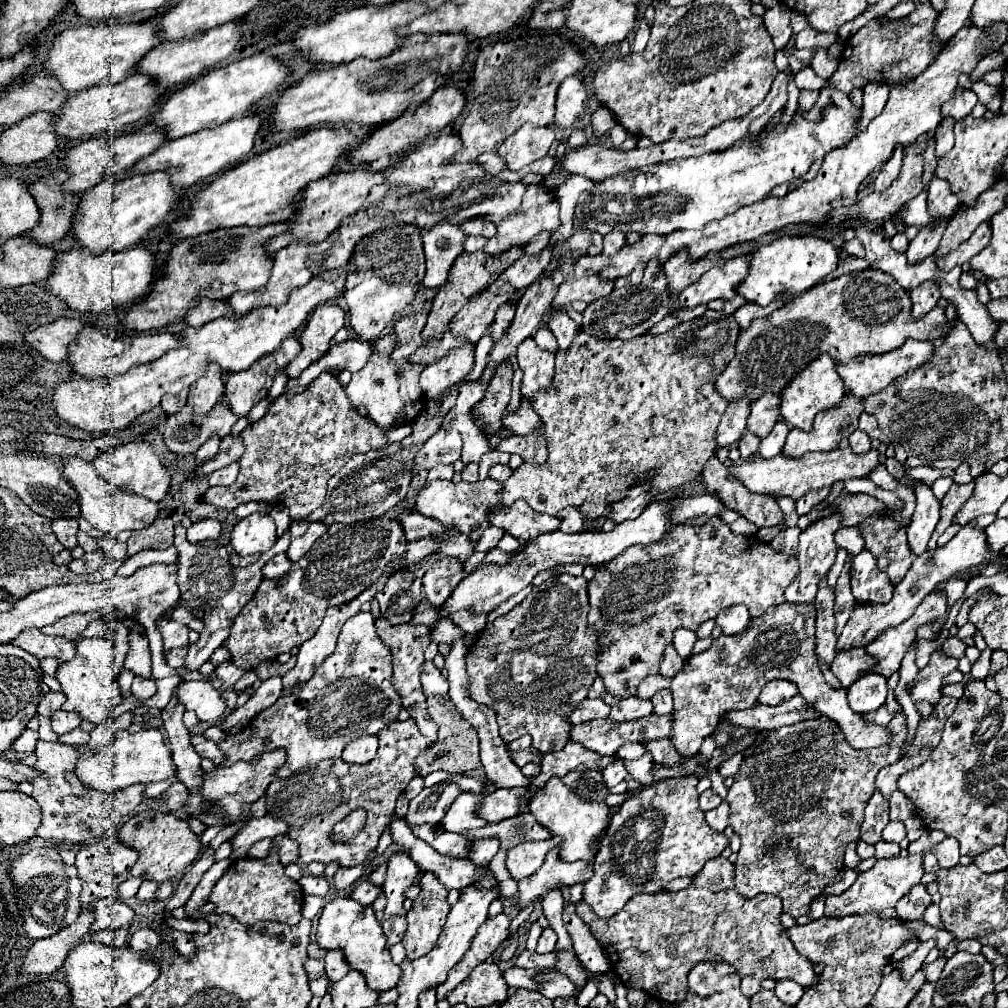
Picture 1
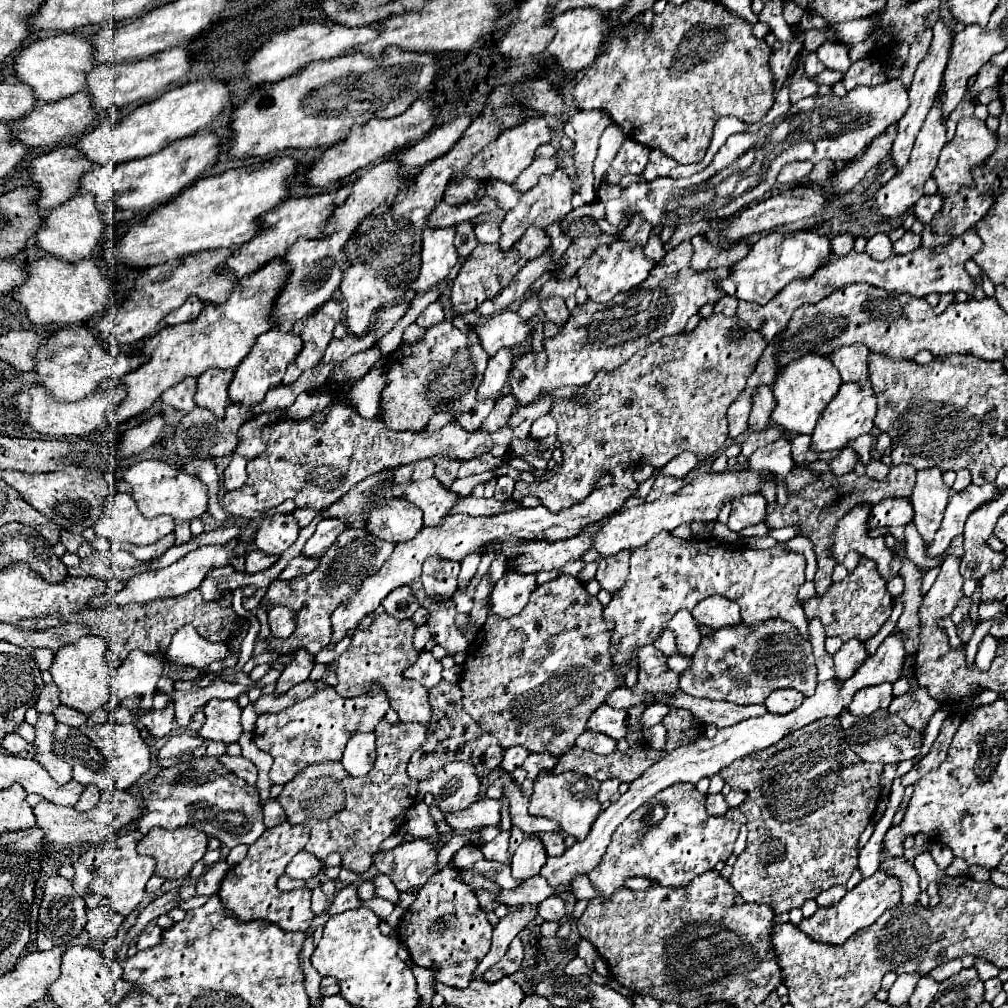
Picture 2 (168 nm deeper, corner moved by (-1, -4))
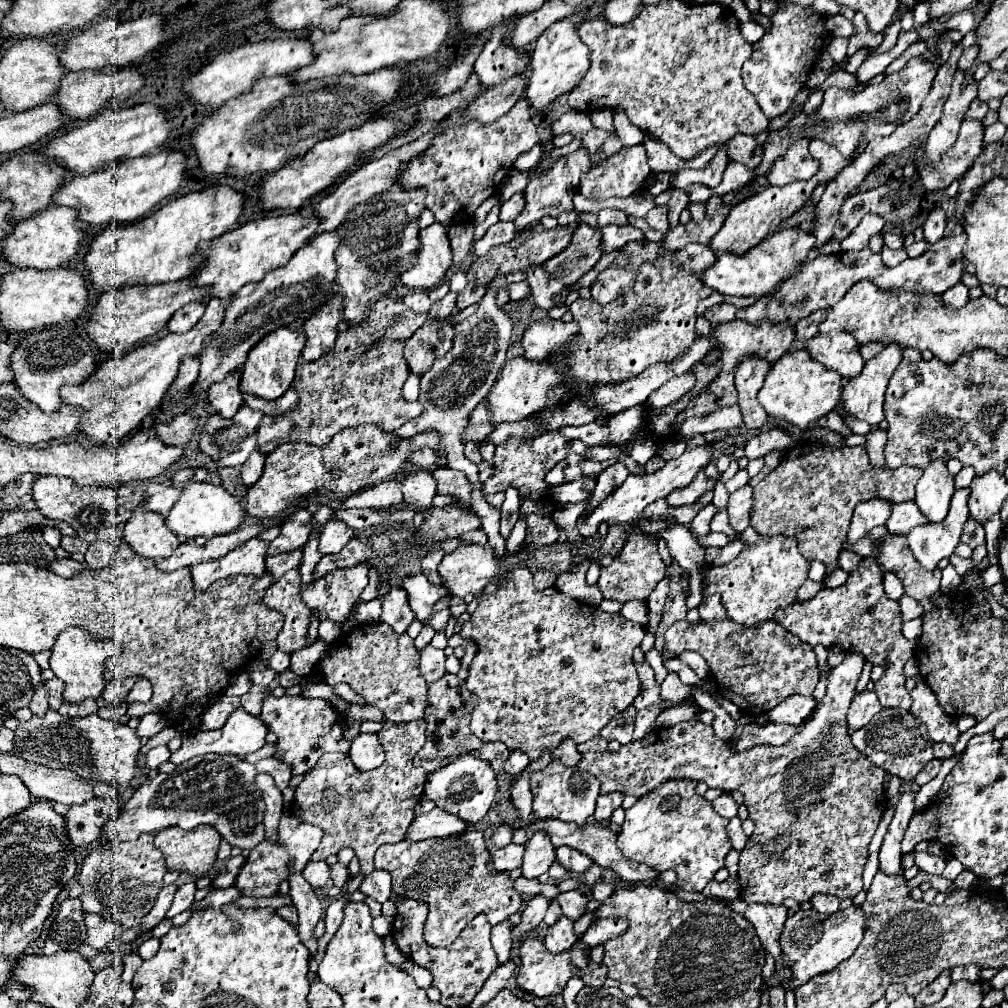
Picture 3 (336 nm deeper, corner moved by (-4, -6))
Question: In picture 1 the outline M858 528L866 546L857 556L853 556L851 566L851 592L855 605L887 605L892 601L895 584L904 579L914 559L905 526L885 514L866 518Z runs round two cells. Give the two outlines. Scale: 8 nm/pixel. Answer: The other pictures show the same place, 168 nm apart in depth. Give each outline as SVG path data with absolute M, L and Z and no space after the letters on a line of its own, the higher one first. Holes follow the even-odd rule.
M885 514L866 518L858 528L866 541L865 549L875 555L877 566L887 573L893 585L899 584L914 559L905 526Z
M863 549L853 556L851 592L855 605L887 605L892 601L894 587L887 573L877 566L875 555Z

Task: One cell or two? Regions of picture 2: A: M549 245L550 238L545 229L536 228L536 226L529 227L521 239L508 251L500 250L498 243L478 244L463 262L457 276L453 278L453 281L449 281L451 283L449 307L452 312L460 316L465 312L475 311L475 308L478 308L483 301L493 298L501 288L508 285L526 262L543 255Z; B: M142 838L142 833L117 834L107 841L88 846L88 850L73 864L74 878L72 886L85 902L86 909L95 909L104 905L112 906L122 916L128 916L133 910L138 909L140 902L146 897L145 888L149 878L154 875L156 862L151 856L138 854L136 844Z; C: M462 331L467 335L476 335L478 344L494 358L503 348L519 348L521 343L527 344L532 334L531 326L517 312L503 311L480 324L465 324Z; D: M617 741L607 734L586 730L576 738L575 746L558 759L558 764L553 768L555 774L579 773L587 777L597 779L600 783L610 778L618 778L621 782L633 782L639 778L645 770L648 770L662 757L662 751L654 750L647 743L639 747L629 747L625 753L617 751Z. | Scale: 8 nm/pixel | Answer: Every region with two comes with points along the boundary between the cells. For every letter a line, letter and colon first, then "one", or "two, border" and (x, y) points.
A: one
B: one
C: one
D: two, border (575, 746), (577, 745), (583, 749), (600, 754), (616, 751)

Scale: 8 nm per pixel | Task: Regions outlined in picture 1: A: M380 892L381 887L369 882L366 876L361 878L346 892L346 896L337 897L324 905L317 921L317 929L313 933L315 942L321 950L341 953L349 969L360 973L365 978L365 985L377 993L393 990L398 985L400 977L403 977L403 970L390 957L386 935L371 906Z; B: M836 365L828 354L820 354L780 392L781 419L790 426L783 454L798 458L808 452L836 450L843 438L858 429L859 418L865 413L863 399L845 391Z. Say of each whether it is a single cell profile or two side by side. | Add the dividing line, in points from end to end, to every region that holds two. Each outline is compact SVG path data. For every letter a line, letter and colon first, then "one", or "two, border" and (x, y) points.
A: two, border (346, 896), (362, 905), (370, 905)
B: two, border (845, 391), (838, 403), (823, 409), (814, 418), (810, 429), (790, 428)

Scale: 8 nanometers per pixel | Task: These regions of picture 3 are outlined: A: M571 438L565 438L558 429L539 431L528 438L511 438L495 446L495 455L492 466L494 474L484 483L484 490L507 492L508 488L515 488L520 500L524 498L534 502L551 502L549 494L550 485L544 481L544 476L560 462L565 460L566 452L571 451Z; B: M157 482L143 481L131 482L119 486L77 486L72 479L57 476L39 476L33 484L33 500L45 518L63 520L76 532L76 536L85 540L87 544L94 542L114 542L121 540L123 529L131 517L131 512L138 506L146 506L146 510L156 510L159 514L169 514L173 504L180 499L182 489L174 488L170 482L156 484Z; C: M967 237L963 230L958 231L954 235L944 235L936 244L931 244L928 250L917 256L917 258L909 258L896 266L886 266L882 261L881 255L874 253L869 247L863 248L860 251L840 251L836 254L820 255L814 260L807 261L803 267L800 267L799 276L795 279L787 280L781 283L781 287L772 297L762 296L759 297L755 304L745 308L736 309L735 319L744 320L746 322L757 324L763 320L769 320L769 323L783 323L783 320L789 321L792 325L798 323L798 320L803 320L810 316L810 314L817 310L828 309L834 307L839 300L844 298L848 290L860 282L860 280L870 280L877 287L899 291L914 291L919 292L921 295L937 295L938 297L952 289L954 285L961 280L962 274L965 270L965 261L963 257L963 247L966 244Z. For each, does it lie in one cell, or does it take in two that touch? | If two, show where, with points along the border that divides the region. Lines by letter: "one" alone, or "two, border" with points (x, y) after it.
A: one
B: one
C: one

